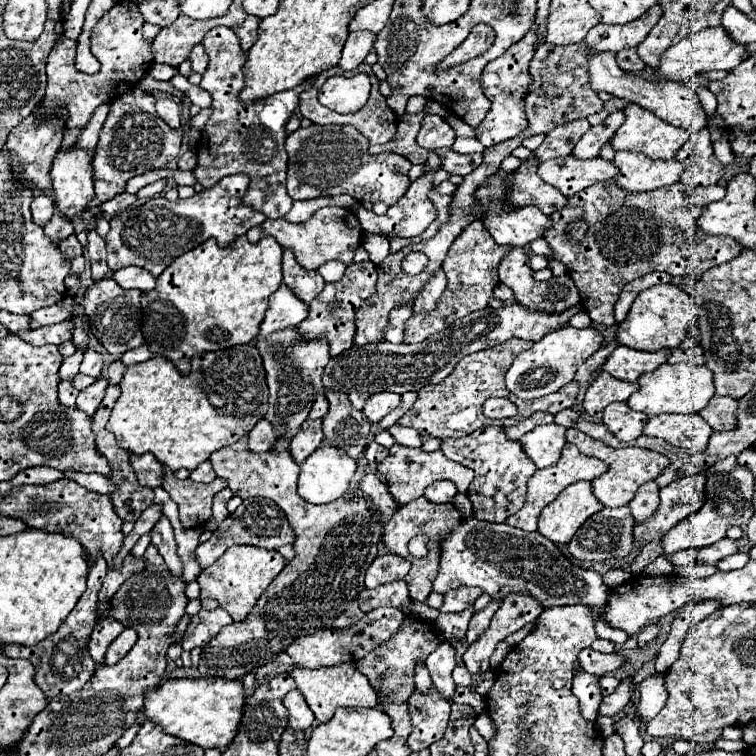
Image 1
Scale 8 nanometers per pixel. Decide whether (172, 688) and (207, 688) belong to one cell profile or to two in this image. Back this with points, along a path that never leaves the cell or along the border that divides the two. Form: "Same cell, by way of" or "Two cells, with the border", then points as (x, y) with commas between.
Same cell, by way of (190, 690)

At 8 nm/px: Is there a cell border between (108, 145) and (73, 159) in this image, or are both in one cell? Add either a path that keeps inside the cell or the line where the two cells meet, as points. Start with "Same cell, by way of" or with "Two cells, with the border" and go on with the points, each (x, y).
Two cells, with the border (91, 205), (92, 200), (95, 198), (94, 183), (92, 176), (93, 156)

